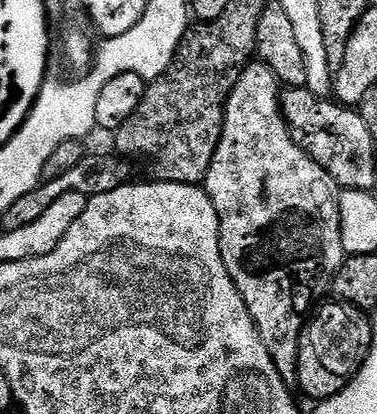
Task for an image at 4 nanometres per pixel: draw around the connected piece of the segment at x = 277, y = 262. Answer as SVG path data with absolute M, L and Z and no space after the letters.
M259 59L249 64L243 75L239 75L239 83L235 83L225 104L223 135L203 188L219 219L219 247L223 263L239 295L243 295L247 311L251 311L251 319L263 339L263 347L267 347L267 355L271 355L279 375L293 383L297 380L299 339L310 312L309 304L316 297L330 292L331 278L339 267L343 267L347 254L343 247L339 215L342 190L335 179L331 179L331 175L327 175L327 171L323 171L323 167L319 167L319 163L315 163L315 159L311 159L295 143L281 113L282 92L283 86L271 67Z

